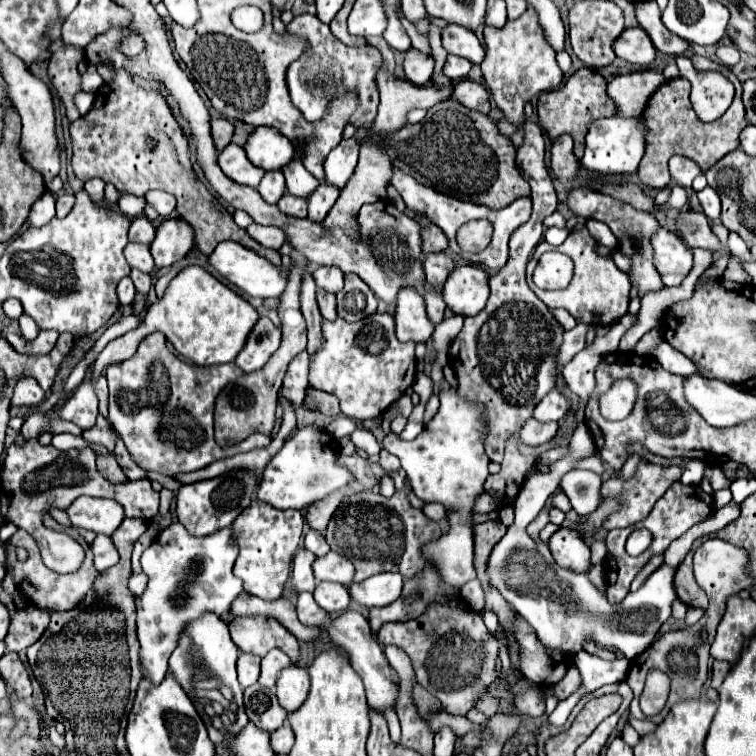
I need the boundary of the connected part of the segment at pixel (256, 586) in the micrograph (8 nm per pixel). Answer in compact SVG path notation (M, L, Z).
M259 498L239 514L233 522L233 536L239 546L233 574L243 580L243 588L263 600L277 600L289 578L289 566L303 532L303 515L299 510L277 510Z

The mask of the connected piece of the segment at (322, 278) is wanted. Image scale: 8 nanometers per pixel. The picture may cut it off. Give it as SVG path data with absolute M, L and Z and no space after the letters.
M321 266L321 268L315 268L311 272L317 288L325 290L325 292L331 292L331 294L337 294L343 286L343 272L337 270L337 268L327 268L327 266Z

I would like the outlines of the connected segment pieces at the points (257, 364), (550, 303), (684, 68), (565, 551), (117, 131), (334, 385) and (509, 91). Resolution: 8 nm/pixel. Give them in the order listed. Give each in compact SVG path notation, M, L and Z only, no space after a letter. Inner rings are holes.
M259 318L253 332L249 334L245 348L239 352L235 364L243 372L255 372L267 364L271 354L279 348L279 342L281 330L269 318Z
M581 228L581 230L575 230L575 232L569 232L567 240L561 244L561 246L555 246L553 250L559 250L563 254L567 254L573 264L575 264L575 270L573 270L573 280L567 288L563 290L541 290L533 284L531 280L531 274L533 274L533 268L537 266L537 260L543 252L551 250L553 246L547 244L545 240L539 242L539 246L535 248L529 264L527 264L527 284L529 288L537 294L537 298L547 306L547 308L565 308L579 324L593 324L593 326L609 326L613 322L617 322L623 314L627 314L627 302L629 302L629 290L631 290L631 284L629 284L629 278L625 272L621 272L613 258L607 256L599 256L595 252L595 240L591 238L589 230L587 228Z
M677 56L677 66L679 66L681 76L687 78L693 86L691 88L693 110L703 122L711 122L726 112L733 100L735 90L733 90L733 84L723 74L713 72L713 70L699 72L693 68L687 56ZM709 104L717 108L709 108Z
M559 528L549 540L551 554L561 568L573 572L589 572L591 568L591 550L583 542L577 530Z
M115 70L115 78L97 90L93 110L69 126L73 142L71 164L75 176L83 182L89 178L101 178L103 182L115 184L119 192L135 196L145 196L149 190L165 190L177 198L179 216L195 228L195 242L203 254L209 256L221 240L233 240L281 268L279 252L265 250L259 242L253 242L253 238L233 222L233 216L217 202L217 198L197 180L191 168L185 134L177 122L173 122L173 114L165 98L153 100L153 94L157 92L139 88L131 74Z
M371 314L359 322L345 322L337 318L335 322L323 322L323 346L311 358L311 372L309 384L317 390L325 390L335 394L341 402L341 412L353 420L367 420L383 414L407 386L415 380L415 344L413 342L399 342L395 336L395 322L391 314Z
M525 10L525 14L517 20L507 20L507 24L501 30L485 28L485 50L487 56L481 62L485 86L491 92L497 108L503 112L503 116L517 126L517 132L509 138L515 148L519 148L523 142L521 126L525 124L525 114L523 106L529 102L535 94L553 90L559 86L563 72L557 66L555 60L555 50L545 42L541 34L541 26L537 22L537 14L533 10Z

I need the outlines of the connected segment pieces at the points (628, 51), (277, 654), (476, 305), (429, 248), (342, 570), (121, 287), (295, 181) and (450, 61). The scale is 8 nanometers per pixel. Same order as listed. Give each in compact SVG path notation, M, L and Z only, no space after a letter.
M639 26L623 30L621 36L613 42L613 52L617 58L639 66L651 66L657 54L651 38Z
M271 650L263 660L261 660L261 676L259 676L259 684L263 684L265 688L273 688L277 678L279 678L279 672L283 668L291 666L291 660L285 652L281 650Z
M457 266L443 286L443 300L447 308L461 316L475 316L485 308L489 298L489 276L479 266Z
M417 216L417 222L421 226L423 252L445 252L447 250L445 234L441 234L441 230L437 230L437 226L433 226L427 218Z
M329 552L327 556L323 558L317 558L313 562L313 572L315 572L315 578L317 580L327 580L327 582L337 582L337 584L351 584L353 582L353 564L335 554L335 552Z
M123 278L123 280L117 284L117 298L119 298L119 302L121 302L123 306L133 302L133 298L135 298L135 286L133 286L131 278Z
M297 160L285 166L283 174L287 180L287 192L297 198L309 198L309 194L313 194L313 190L319 186L319 180L313 178L313 174L309 174Z
M449 54L447 60L445 60L445 66L443 66L443 72L445 72L445 76L449 76L451 80L459 82L459 80L467 78L471 66L473 66L473 64L471 64L469 60L459 58L459 56L451 56L451 54Z

